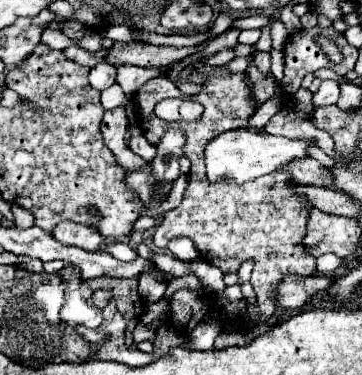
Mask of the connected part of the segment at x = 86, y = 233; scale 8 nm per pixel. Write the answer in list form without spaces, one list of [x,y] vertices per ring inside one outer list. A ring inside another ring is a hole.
[[[60,222],[52,230],[52,236],[66,246],[78,246],[82,250],[100,250],[100,244],[104,240],[92,226],[74,222]]]

